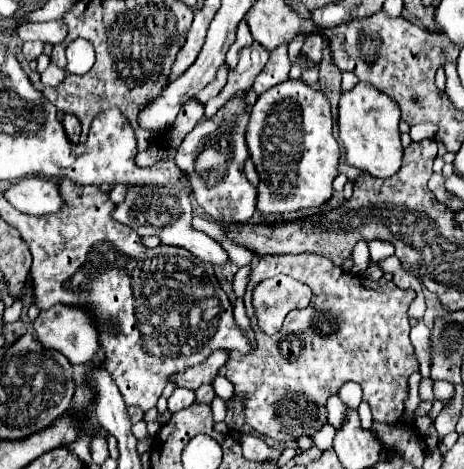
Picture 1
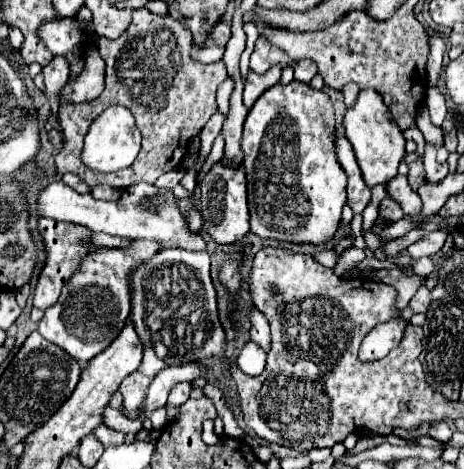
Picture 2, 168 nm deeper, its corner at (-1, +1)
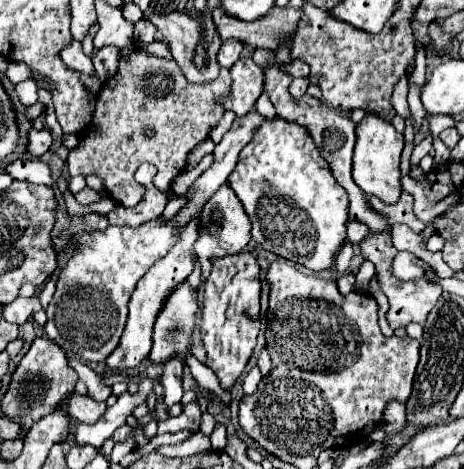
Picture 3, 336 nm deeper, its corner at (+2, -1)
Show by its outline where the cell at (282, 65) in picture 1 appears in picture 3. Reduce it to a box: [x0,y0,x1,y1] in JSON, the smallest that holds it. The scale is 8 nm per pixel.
[223,57,265,117]

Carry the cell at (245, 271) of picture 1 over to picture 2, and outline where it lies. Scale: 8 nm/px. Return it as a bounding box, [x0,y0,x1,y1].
[250,309,270,353]

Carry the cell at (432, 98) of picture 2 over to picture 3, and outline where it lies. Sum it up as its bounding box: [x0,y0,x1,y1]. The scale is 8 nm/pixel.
[411,131,433,163]

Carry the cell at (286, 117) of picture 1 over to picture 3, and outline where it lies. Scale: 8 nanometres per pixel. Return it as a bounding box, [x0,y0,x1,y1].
[229,117,349,271]

